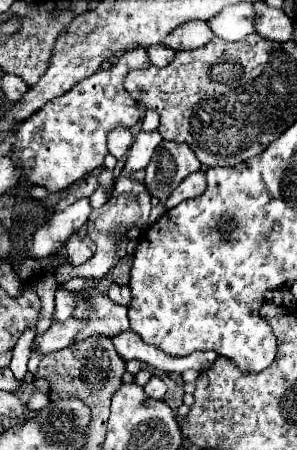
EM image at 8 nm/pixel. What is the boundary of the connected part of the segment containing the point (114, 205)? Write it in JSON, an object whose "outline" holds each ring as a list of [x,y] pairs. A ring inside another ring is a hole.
{"outline":[[[114,192],[112,200],[106,202],[104,208],[96,210],[92,214],[92,220],[88,222],[88,236],[92,238],[92,242],[96,244],[96,254],[92,260],[88,260],[84,266],[70,266],[70,264],[65,263],[59,266],[55,272],[55,278],[58,285],[62,285],[69,281],[73,277],[82,277],[82,278],[104,278],[112,266],[116,266],[116,248],[122,240],[122,236],[132,228],[136,226],[136,222],[140,220],[140,204],[136,200],[136,196],[132,194],[118,194]],[[92,266],[92,268],[90,268]]]}

